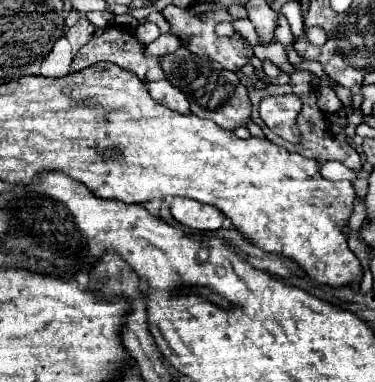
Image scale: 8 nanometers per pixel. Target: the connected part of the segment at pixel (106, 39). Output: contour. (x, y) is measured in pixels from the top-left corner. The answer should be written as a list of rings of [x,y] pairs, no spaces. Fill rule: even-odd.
[[[106,27],[100,36],[96,36],[78,52],[72,62],[72,70],[80,72],[98,62],[112,62],[124,70],[132,70],[144,82],[164,78],[158,58],[146,58],[144,46],[128,29]]]

